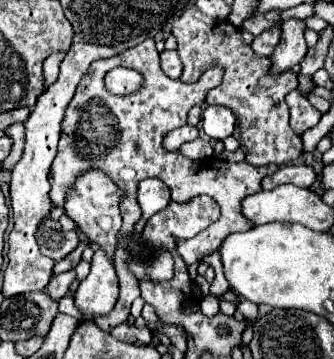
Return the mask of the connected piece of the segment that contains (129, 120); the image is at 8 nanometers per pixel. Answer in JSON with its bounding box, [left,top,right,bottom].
[50,39,278,333]

